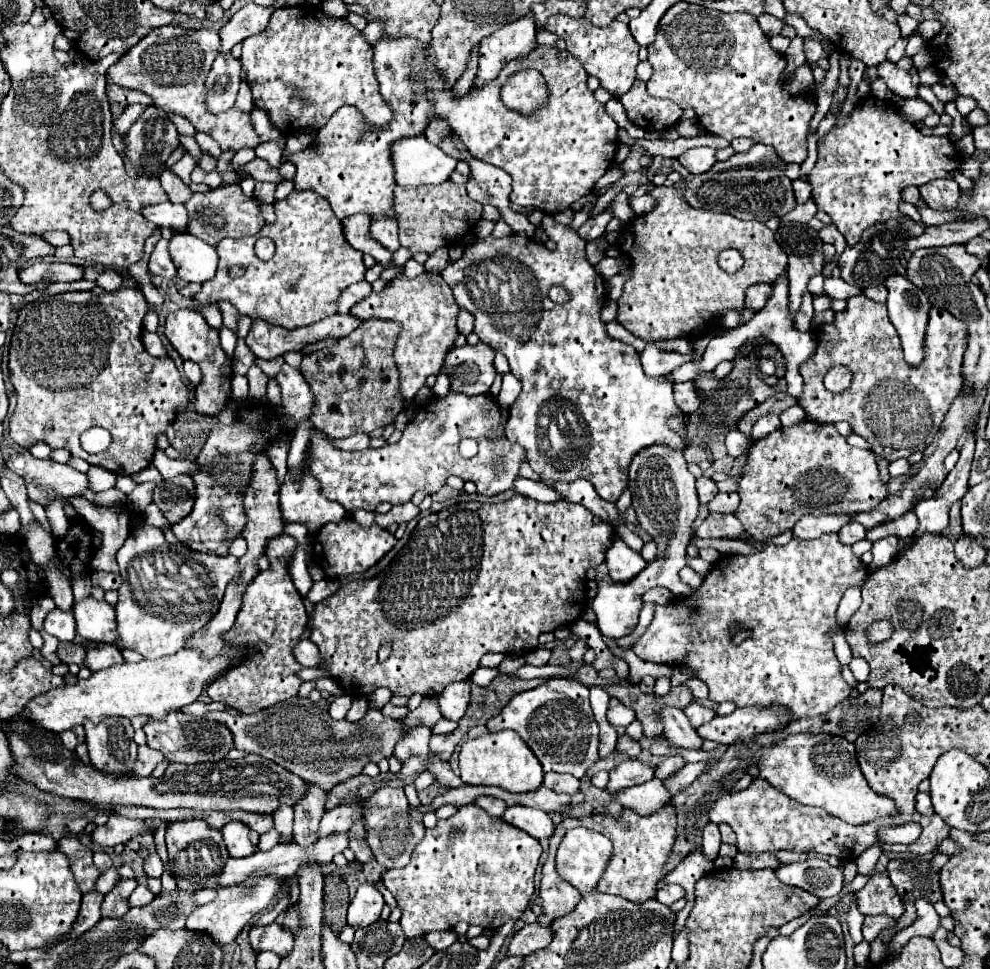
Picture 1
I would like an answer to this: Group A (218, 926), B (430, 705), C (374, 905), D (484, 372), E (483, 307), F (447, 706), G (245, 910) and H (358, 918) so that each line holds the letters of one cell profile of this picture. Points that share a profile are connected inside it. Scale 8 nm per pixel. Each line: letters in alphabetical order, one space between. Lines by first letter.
A G
B
C H
D
E
F

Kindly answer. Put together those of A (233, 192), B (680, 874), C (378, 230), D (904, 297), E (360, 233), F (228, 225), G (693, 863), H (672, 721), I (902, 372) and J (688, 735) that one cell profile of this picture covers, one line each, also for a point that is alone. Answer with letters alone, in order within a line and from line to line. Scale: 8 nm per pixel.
A F
B G
C
D
E
H J
I

